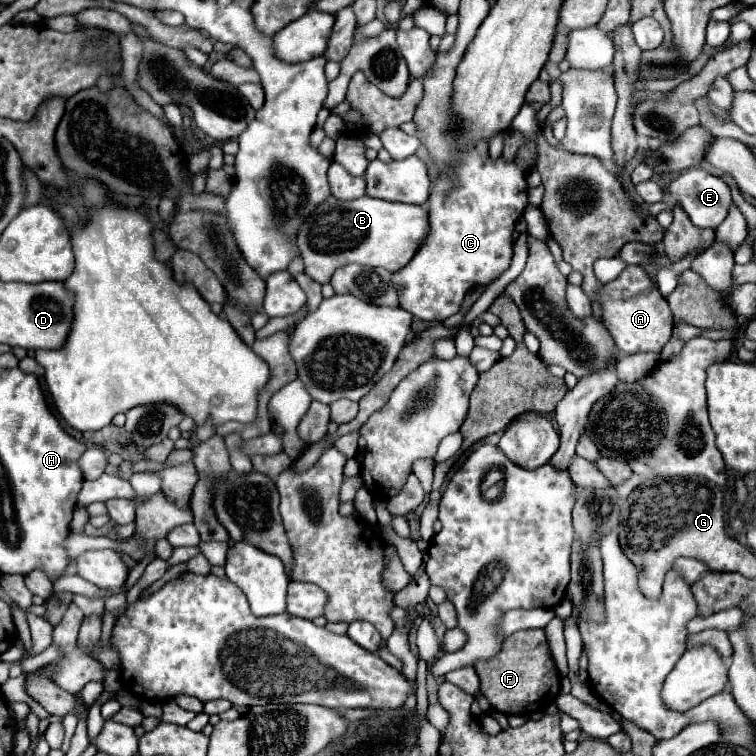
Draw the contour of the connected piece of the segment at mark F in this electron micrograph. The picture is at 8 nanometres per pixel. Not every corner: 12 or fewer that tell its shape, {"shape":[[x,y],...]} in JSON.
{"shape":[[520,630],[476,664],[502,714],[546,710],[560,676],[544,630]]}

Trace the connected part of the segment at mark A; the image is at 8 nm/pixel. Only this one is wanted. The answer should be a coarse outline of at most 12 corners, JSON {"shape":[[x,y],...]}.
{"shape":[[642,266],[600,288],[622,354],[660,352],[674,326]]}

